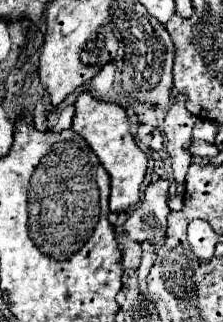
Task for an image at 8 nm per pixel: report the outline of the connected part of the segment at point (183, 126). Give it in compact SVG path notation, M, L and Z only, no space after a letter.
M177 93L173 105L167 109L165 115L165 151L171 157L171 167L173 167L173 181L177 187L183 185L187 169L191 165L191 155L185 149L185 143L189 143L191 129L195 125L197 117L187 111L185 107L185 93Z

